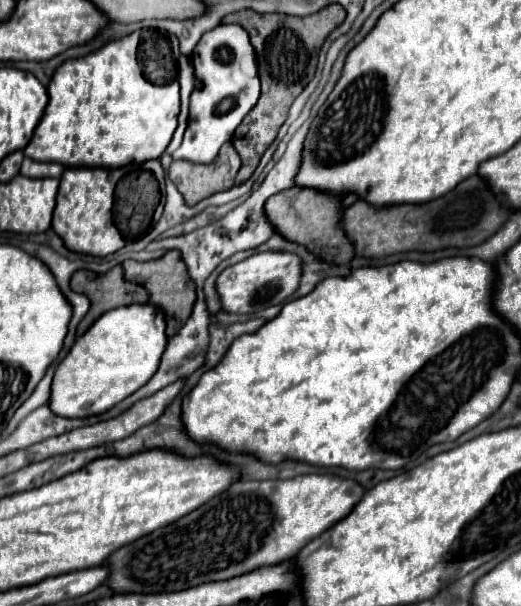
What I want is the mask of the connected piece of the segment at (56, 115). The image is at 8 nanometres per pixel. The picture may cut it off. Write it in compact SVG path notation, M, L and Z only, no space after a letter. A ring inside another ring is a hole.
M135 31L120 40L110 40L100 50L90 52L88 56L66 60L54 74L48 96L50 102L44 110L40 124L36 126L24 156L42 162L58 162L62 166L100 166L100 168L118 168L132 162L146 162L160 158L166 150L174 130L176 118L180 112L180 86L172 84L152 84L144 78L137 58L140 43L140 31Z

